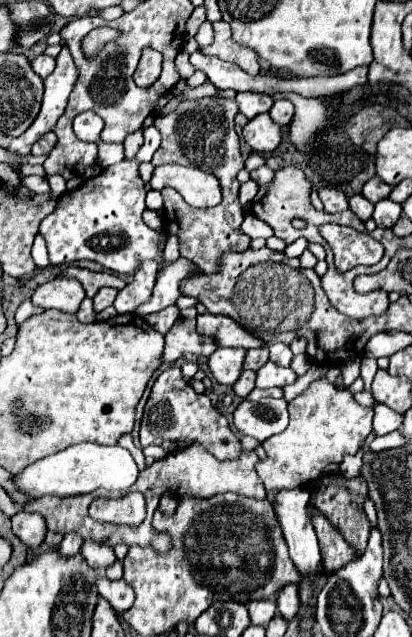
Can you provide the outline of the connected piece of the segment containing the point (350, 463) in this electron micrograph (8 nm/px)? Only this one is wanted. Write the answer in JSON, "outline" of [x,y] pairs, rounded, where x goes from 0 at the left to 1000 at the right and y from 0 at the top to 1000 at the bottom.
{"outline":[[[883,692],[876,695],[874,705],[864,716],[850,716],[850,719],[835,719],[835,725],[825,728],[825,744],[840,747],[840,750],[859,750],[859,747],[874,747],[874,732],[879,732],[879,717]]]}

